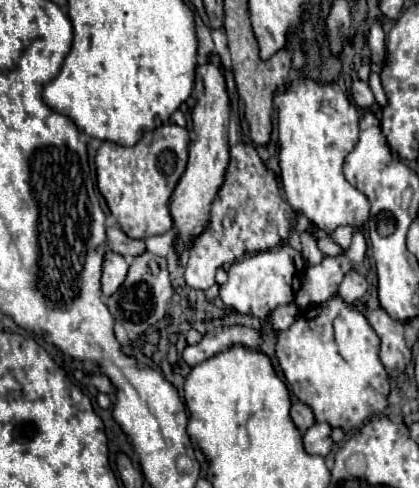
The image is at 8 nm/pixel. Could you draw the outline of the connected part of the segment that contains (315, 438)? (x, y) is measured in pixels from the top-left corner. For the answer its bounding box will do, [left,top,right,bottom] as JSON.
[303,424,333,456]

